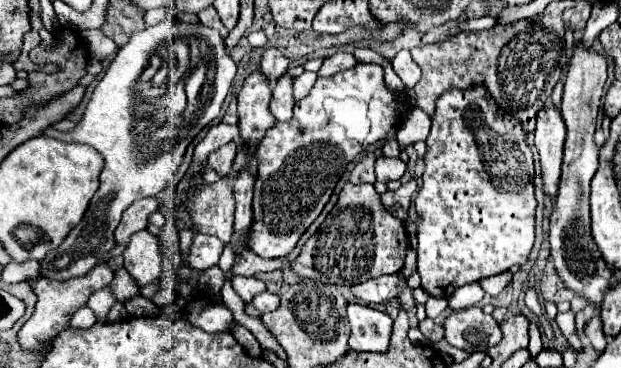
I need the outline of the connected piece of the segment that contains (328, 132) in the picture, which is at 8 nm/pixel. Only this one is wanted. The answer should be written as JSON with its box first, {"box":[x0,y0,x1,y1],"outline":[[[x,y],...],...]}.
{"box":[246,64,408,258],"outline":[[[356,64],[354,68],[338,72],[330,78],[318,78],[310,94],[296,102],[294,116],[288,122],[276,122],[264,134],[254,152],[258,162],[258,174],[252,204],[254,218],[246,248],[258,254],[260,258],[288,256],[296,248],[300,236],[320,216],[348,162],[352,162],[360,152],[364,152],[364,148],[386,138],[406,110],[408,102],[400,94],[388,90],[388,86],[384,84],[384,70],[376,64]]]}

